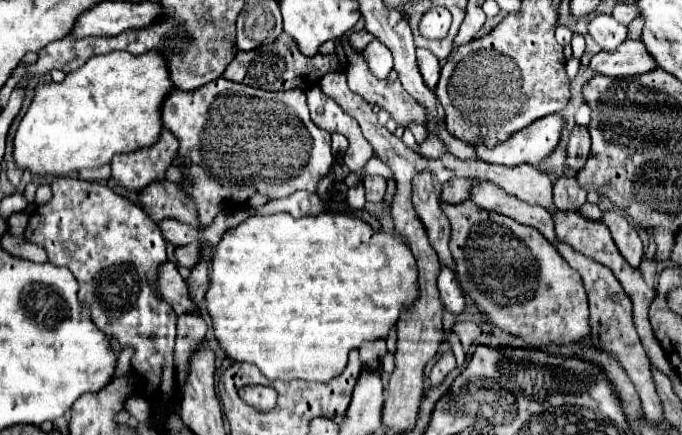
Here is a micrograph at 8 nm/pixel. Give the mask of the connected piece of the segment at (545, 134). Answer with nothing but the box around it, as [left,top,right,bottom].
[477,113,565,167]

